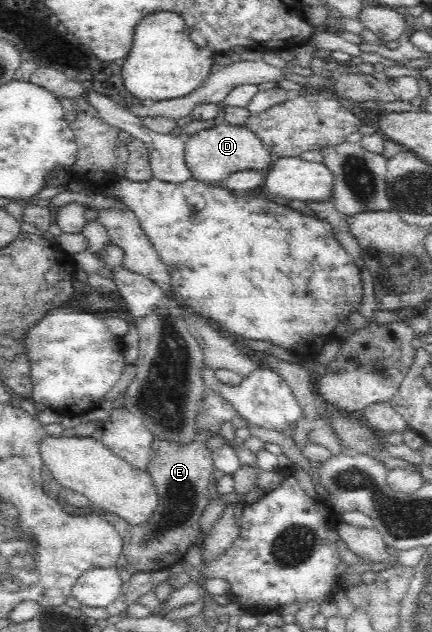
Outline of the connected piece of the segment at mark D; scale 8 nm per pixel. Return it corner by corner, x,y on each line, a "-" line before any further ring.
216,123
216,125
196,131
186,137
184,159
191,177
210,184
220,184
232,173
241,170
266,171
274,161
261,139
245,126

